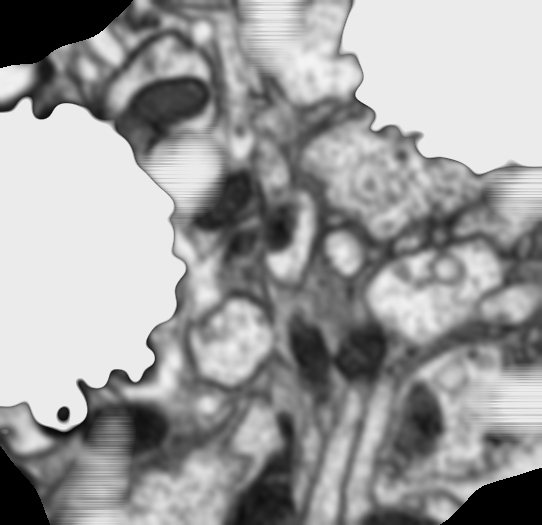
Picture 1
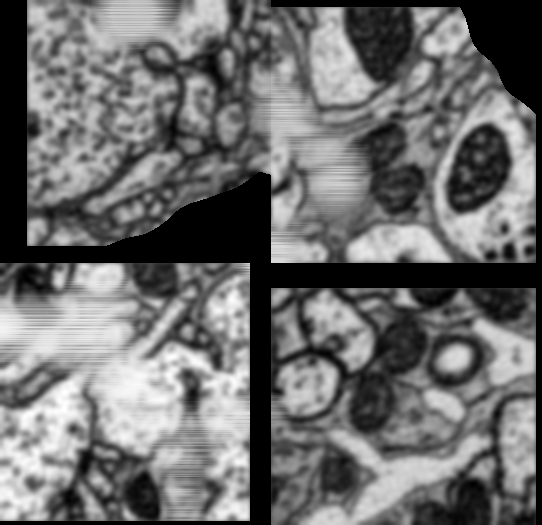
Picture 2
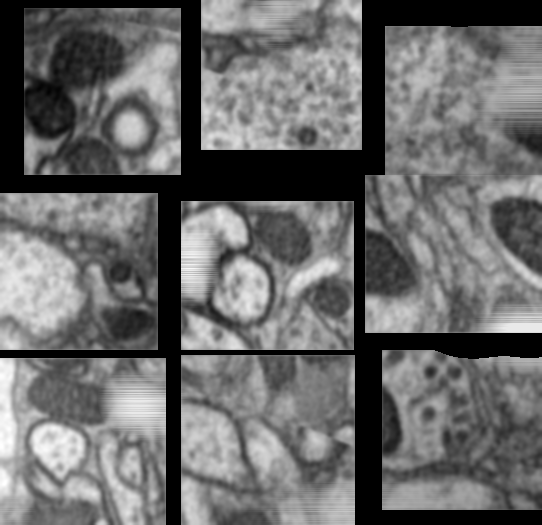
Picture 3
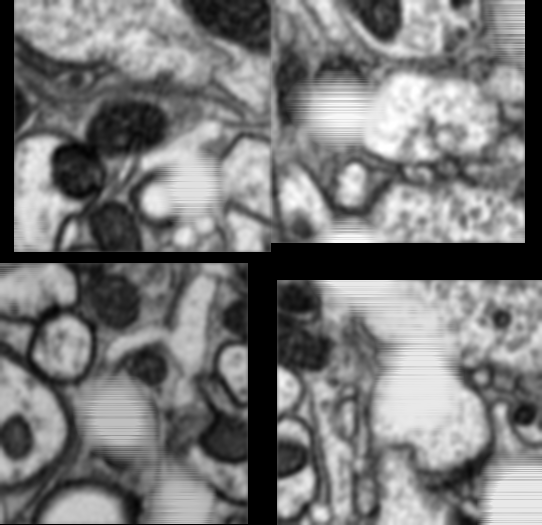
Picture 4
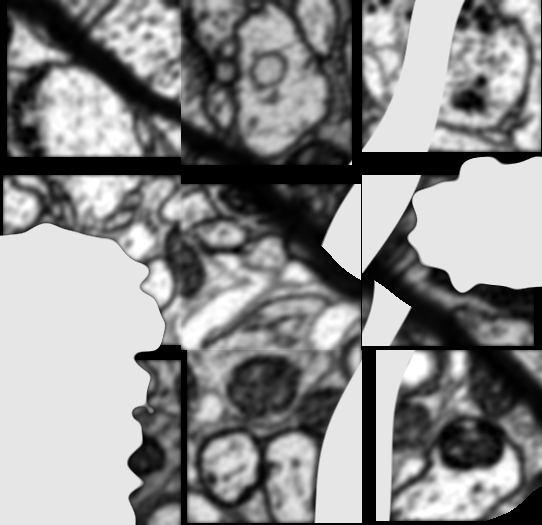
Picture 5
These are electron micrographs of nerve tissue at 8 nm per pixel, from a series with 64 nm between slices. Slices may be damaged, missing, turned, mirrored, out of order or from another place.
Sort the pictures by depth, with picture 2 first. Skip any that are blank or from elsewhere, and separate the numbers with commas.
2, 3, 4, 1, 5

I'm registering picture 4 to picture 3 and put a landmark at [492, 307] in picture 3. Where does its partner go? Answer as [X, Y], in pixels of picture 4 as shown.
[322, 61]

